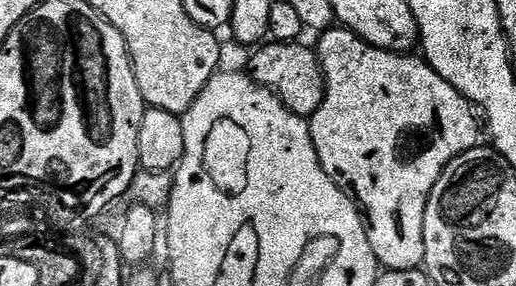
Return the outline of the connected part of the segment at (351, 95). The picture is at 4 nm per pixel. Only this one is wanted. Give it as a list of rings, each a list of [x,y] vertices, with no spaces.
[[[345,28],[323,30],[319,38],[322,39],[319,40],[318,46],[316,45],[316,53],[318,59],[322,61],[322,71],[326,77],[326,91],[320,108],[316,108],[316,112],[311,114],[308,119],[316,156],[320,156],[320,164],[324,168],[324,172],[328,172],[330,179],[357,202],[358,209],[362,212],[362,221],[366,224],[368,244],[372,244],[372,252],[376,252],[379,267],[388,270],[419,269],[424,263],[424,212],[432,188],[448,163],[456,156],[471,150],[473,146],[479,145],[480,122],[476,117],[475,107],[460,91],[452,88],[452,84],[448,84],[448,80],[444,80],[444,76],[437,74],[427,64],[425,57],[417,56],[418,58],[414,58],[413,53],[397,54],[391,50],[378,48],[365,42],[363,38],[358,38],[351,30]]]

